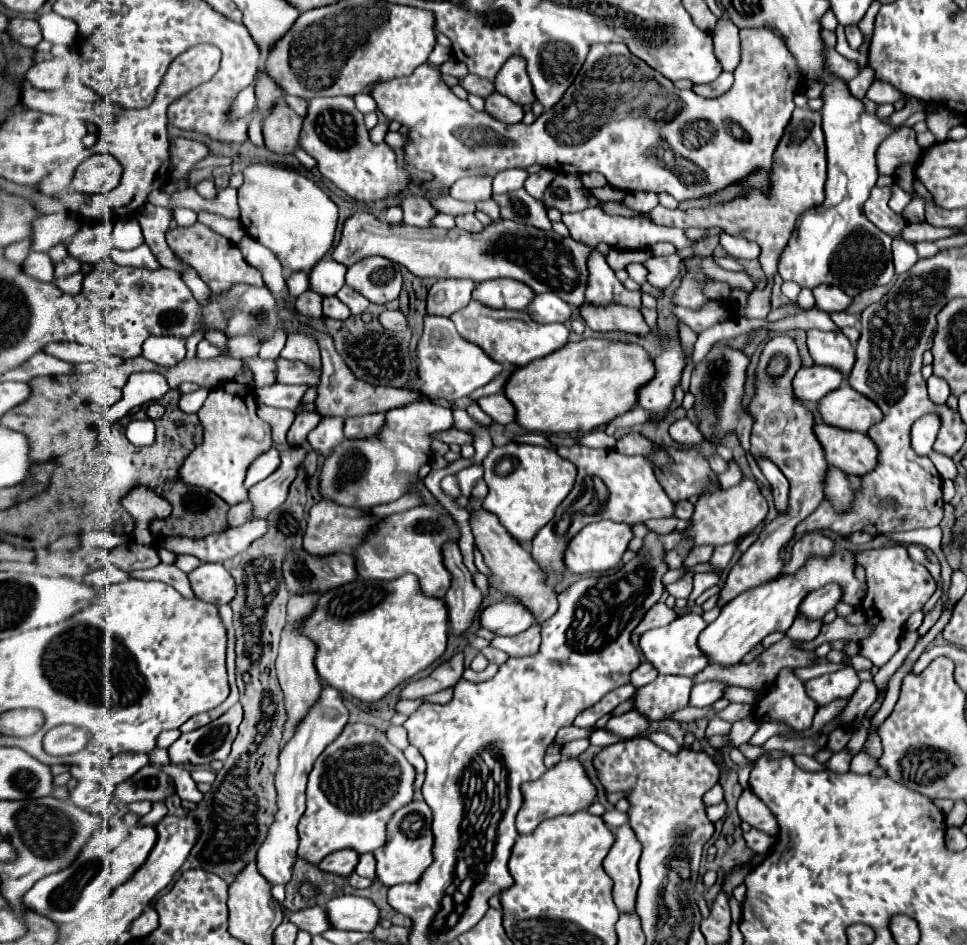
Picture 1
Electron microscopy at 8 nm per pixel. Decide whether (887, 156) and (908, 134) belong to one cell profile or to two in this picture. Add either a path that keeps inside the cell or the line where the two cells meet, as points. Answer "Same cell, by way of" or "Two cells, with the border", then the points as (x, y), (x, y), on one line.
Same cell, by way of (895, 144)

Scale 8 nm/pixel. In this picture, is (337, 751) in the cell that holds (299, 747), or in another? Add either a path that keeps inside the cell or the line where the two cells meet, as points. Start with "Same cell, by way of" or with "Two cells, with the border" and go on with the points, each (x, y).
Two cells, with the border (306, 803), (307, 779), (316, 758), (322, 754), (324, 748), (327, 748), (330, 742), (333, 742), (340, 735), (344, 726), (349, 723)

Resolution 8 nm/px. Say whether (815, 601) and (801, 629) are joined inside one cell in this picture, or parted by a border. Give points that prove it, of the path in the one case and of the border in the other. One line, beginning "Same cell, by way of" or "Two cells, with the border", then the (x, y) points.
Two cells, with the border (798, 614), (800, 616), (803, 616), (806, 620), (822, 620)

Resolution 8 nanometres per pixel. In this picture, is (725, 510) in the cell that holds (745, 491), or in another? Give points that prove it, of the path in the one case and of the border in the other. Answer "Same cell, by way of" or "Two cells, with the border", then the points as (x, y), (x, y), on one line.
Same cell, by way of (736, 503)

